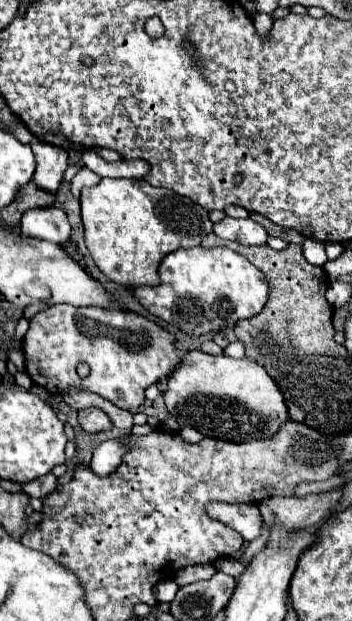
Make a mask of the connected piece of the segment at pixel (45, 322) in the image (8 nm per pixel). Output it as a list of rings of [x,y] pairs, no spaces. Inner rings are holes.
[[[47,307],[29,319],[29,331],[21,349],[33,385],[47,389],[51,395],[59,391],[91,391],[119,409],[139,407],[141,399],[145,399],[145,389],[167,379],[179,365],[175,337],[171,333],[137,313],[121,309]],[[79,363],[87,363],[91,369],[85,379],[77,375]]]

